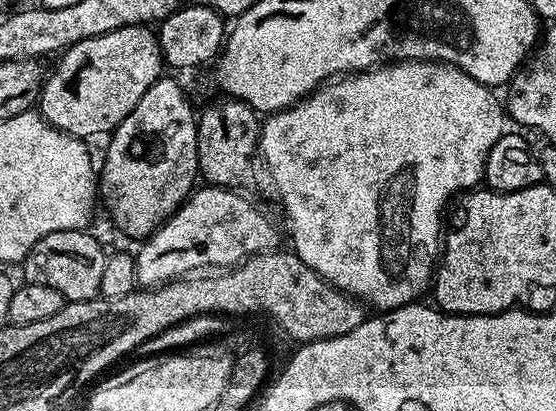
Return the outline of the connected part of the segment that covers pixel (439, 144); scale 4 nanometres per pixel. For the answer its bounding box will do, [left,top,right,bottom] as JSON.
[258,60,508,310]

